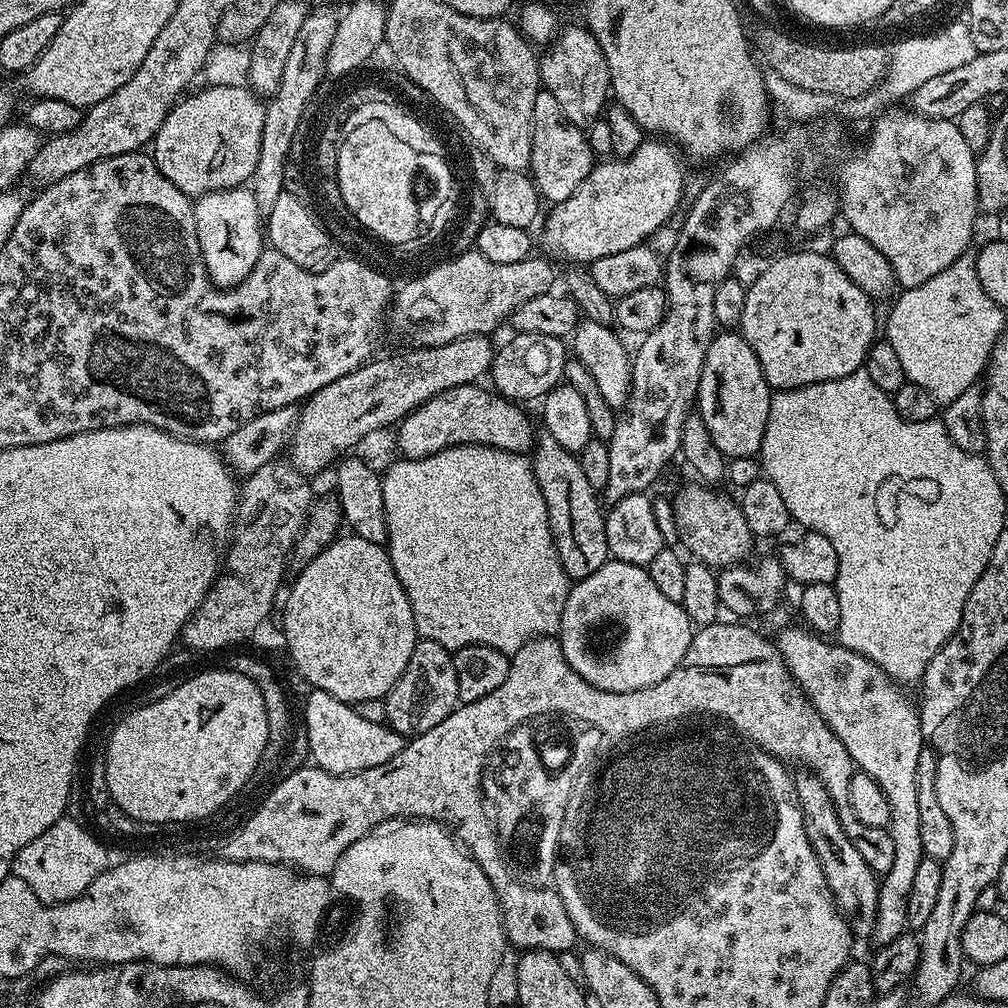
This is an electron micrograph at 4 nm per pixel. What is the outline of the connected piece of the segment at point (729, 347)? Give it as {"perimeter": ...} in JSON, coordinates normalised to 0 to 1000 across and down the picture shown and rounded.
{"perimeter":[[[711,328],[704,339],[704,347],[700,347],[690,401],[700,427],[704,427],[704,435],[708,435],[708,442],[712,442],[720,454],[750,452],[753,449],[760,431],[766,391],[767,386],[763,385],[756,371],[756,363],[748,347],[744,347],[733,328]]]}

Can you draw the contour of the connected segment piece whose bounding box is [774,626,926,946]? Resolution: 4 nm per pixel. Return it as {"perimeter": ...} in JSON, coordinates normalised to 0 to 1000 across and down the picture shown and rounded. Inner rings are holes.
{"perimeter":[[[793,622],[778,623],[774,627],[774,632],[769,632],[768,638],[778,654],[778,660],[781,661],[787,675],[794,680],[798,689],[806,695],[819,717],[825,721],[827,728],[831,728],[835,740],[839,740],[843,748],[846,759],[867,774],[877,786],[878,794],[882,798],[883,812],[880,823],[887,831],[887,855],[872,874],[871,903],[864,928],[866,934],[870,933],[868,935],[870,938],[876,938],[887,935],[887,931],[891,931],[899,923],[901,915],[899,895],[903,891],[903,878],[907,875],[911,855],[918,852],[913,827],[914,815],[911,812],[911,748],[919,741],[919,735],[913,723],[913,707],[907,701],[906,695],[904,698],[889,684],[892,682],[885,672],[880,671],[867,657],[863,657],[855,649],[838,643],[836,639],[826,637],[801,622]]]}

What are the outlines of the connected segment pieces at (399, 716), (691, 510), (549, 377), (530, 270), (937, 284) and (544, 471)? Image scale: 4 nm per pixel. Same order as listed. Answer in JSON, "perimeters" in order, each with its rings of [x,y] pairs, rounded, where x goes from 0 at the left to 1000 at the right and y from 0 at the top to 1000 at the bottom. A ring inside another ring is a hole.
{"perimeters":[[[[414,634],[411,649],[399,665],[399,673],[391,677],[380,696],[383,700],[383,717],[396,730],[408,732],[423,728],[438,712],[442,712],[456,698],[454,692],[454,669],[450,669],[449,648],[443,643],[435,641],[430,635]]],[[[697,478],[683,480],[667,500],[673,522],[673,536],[688,548],[689,555],[707,565],[717,565],[727,560],[738,560],[746,548],[748,533],[729,495]]],[[[518,329],[511,330],[509,334],[499,344],[496,343],[493,346],[491,355],[488,356],[485,369],[487,382],[496,392],[509,399],[523,401],[522,399],[526,397],[535,398],[546,386],[559,378],[560,367],[563,358],[563,342],[557,334],[544,331],[522,331]]],[[[471,248],[458,250],[456,254],[450,255],[448,259],[443,259],[440,263],[435,263],[431,268],[427,268],[416,281],[410,281],[408,286],[402,286],[397,294],[396,302],[394,302],[394,316],[390,322],[390,326],[395,329],[409,329],[409,333],[414,342],[418,345],[426,345],[427,343],[438,343],[442,339],[450,339],[454,335],[462,335],[463,333],[484,333],[495,323],[496,320],[503,318],[507,314],[508,310],[514,304],[518,304],[518,300],[526,300],[526,296],[534,296],[538,292],[549,289],[552,278],[552,270],[548,267],[548,262],[544,258],[539,258],[535,252],[523,254],[518,260],[486,260],[486,256],[478,256],[478,252]]],[[[964,252],[952,254],[950,260],[938,264],[935,272],[927,272],[923,280],[896,287],[888,298],[889,303],[881,310],[879,336],[883,343],[887,343],[891,356],[895,358],[898,378],[915,383],[915,387],[920,387],[934,402],[941,401],[950,395],[950,391],[954,391],[954,387],[965,384],[977,372],[986,343],[998,327],[997,307],[982,300],[978,288],[974,288],[968,267],[968,254]]],[[[537,428],[531,434],[530,447],[527,449],[526,455],[530,466],[530,474],[538,486],[538,494],[542,498],[544,521],[548,527],[548,537],[552,539],[554,554],[558,558],[558,565],[563,570],[564,576],[567,577],[577,573],[585,573],[585,569],[589,569],[589,565],[593,565],[593,562],[603,559],[605,555],[603,539],[601,538],[601,522],[599,521],[601,508],[598,503],[595,505],[597,496],[592,485],[587,484],[585,477],[581,475],[581,469],[578,468],[575,461],[574,451],[554,442],[554,438],[550,438],[550,435],[546,435],[544,429]]]]}

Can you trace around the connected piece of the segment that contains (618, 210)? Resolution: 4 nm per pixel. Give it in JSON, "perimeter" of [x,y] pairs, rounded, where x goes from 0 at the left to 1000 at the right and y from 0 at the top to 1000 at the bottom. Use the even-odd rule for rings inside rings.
{"perimeter":[[[641,137],[629,153],[621,157],[603,157],[585,169],[581,181],[565,192],[557,202],[547,207],[548,212],[540,222],[540,242],[548,250],[568,258],[568,263],[583,264],[588,258],[613,252],[629,244],[646,239],[646,234],[666,216],[679,194],[680,156],[670,143],[659,137]]]}

